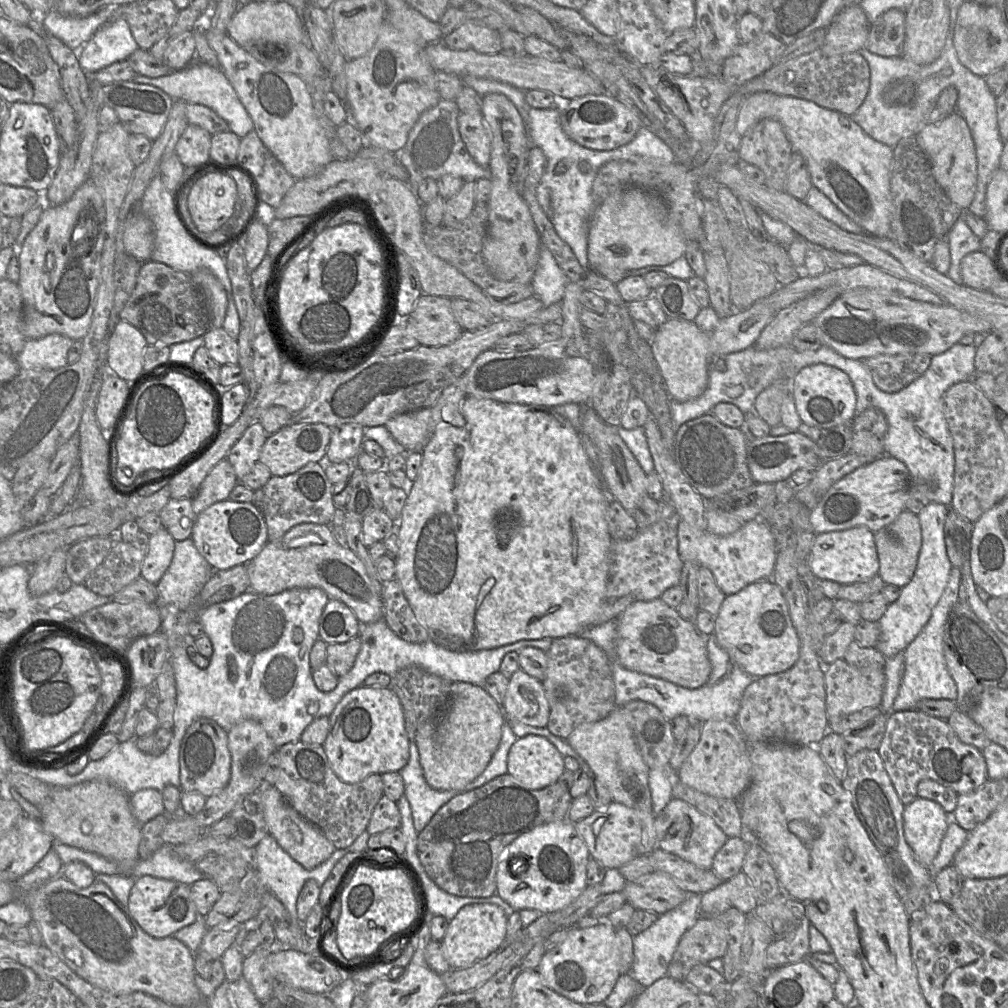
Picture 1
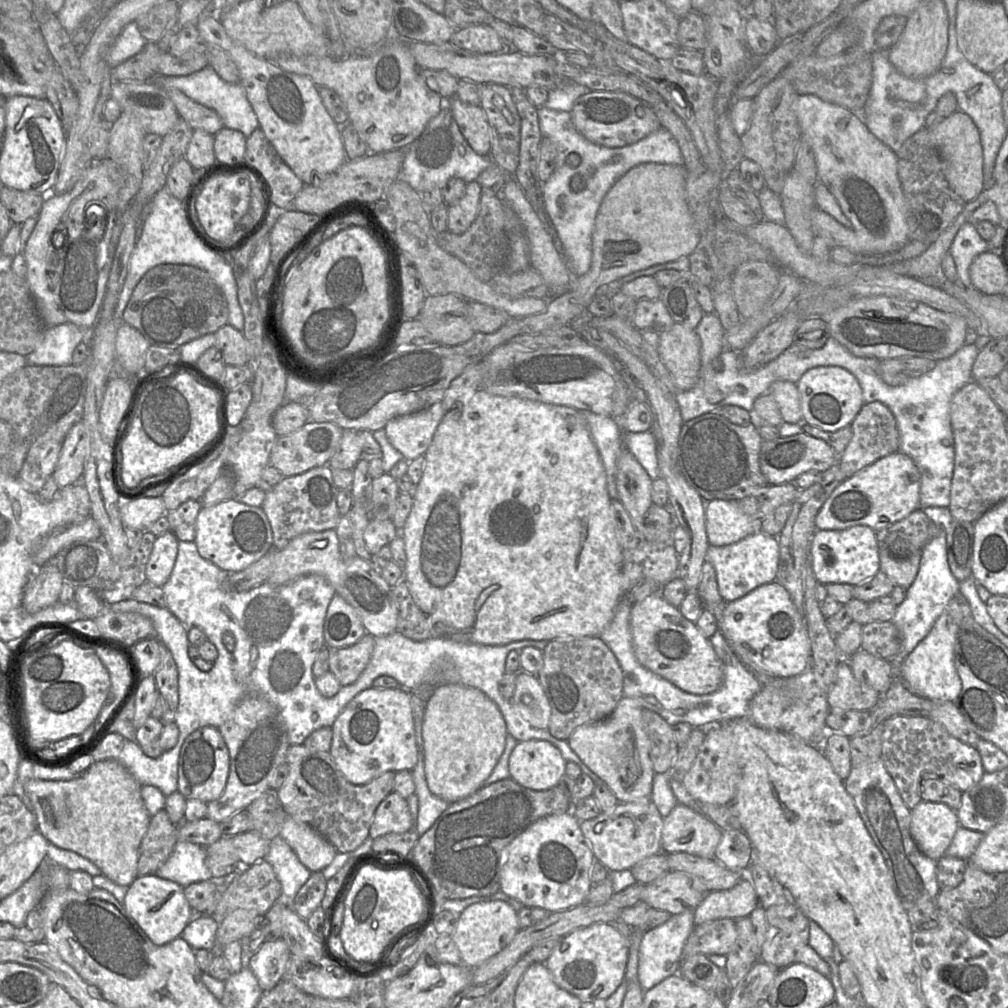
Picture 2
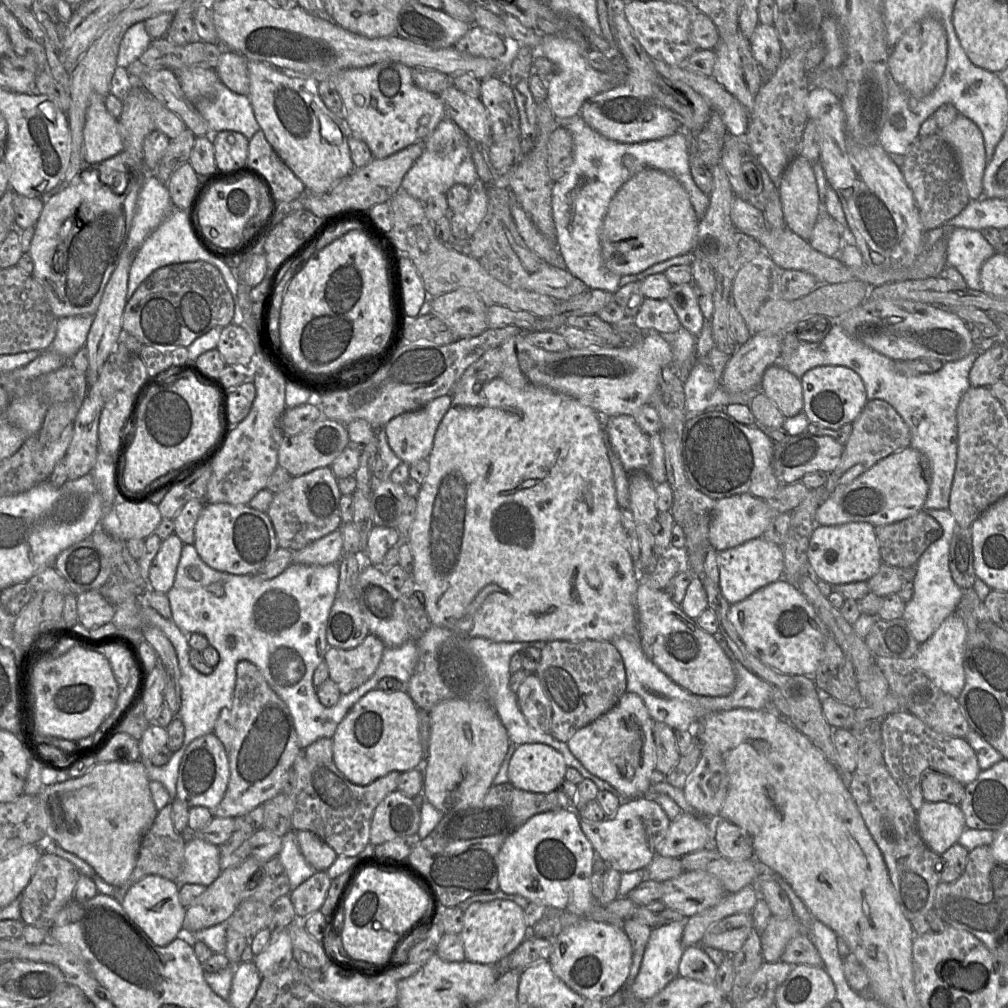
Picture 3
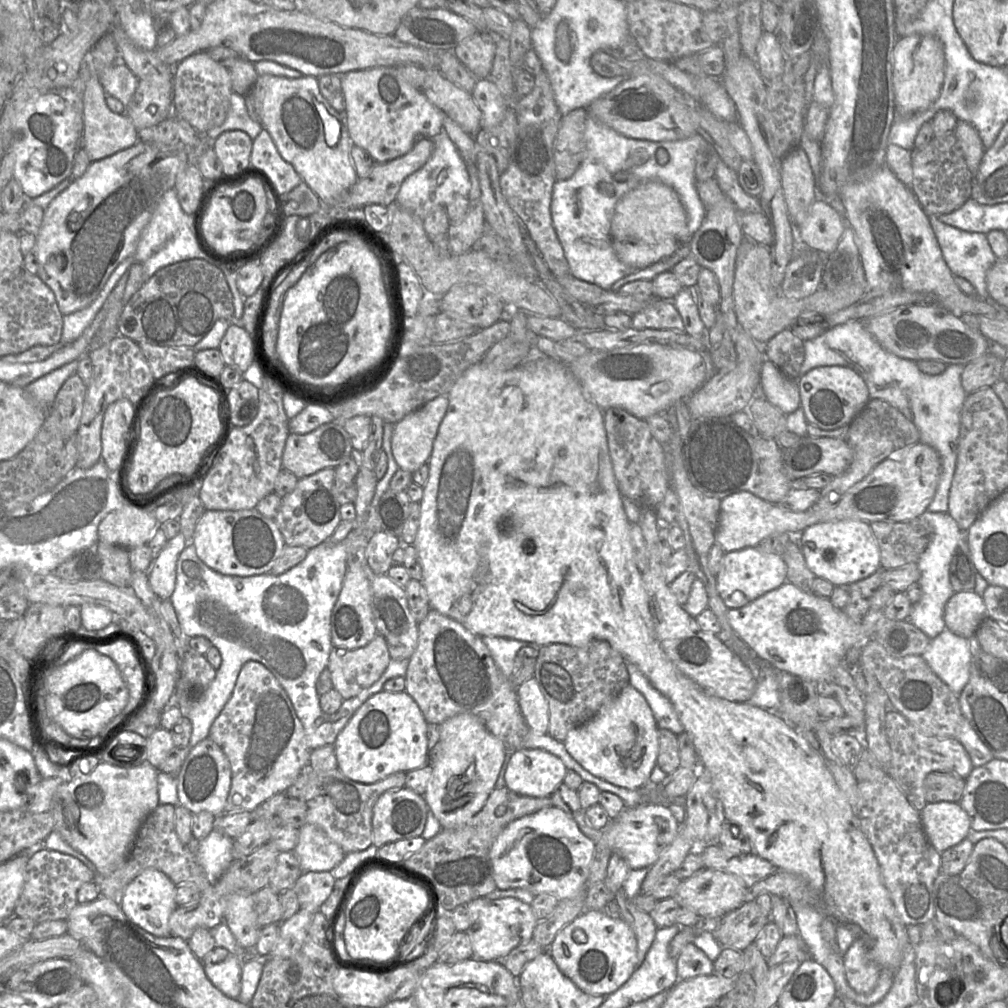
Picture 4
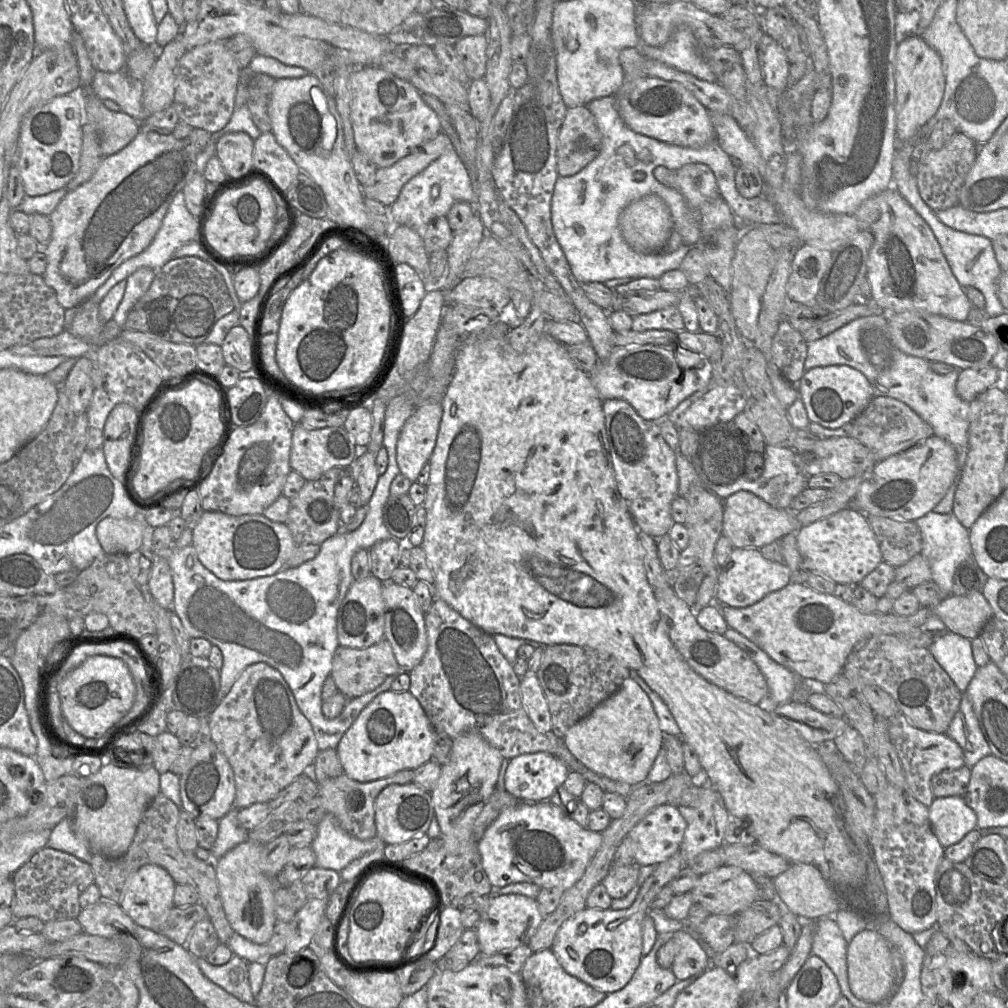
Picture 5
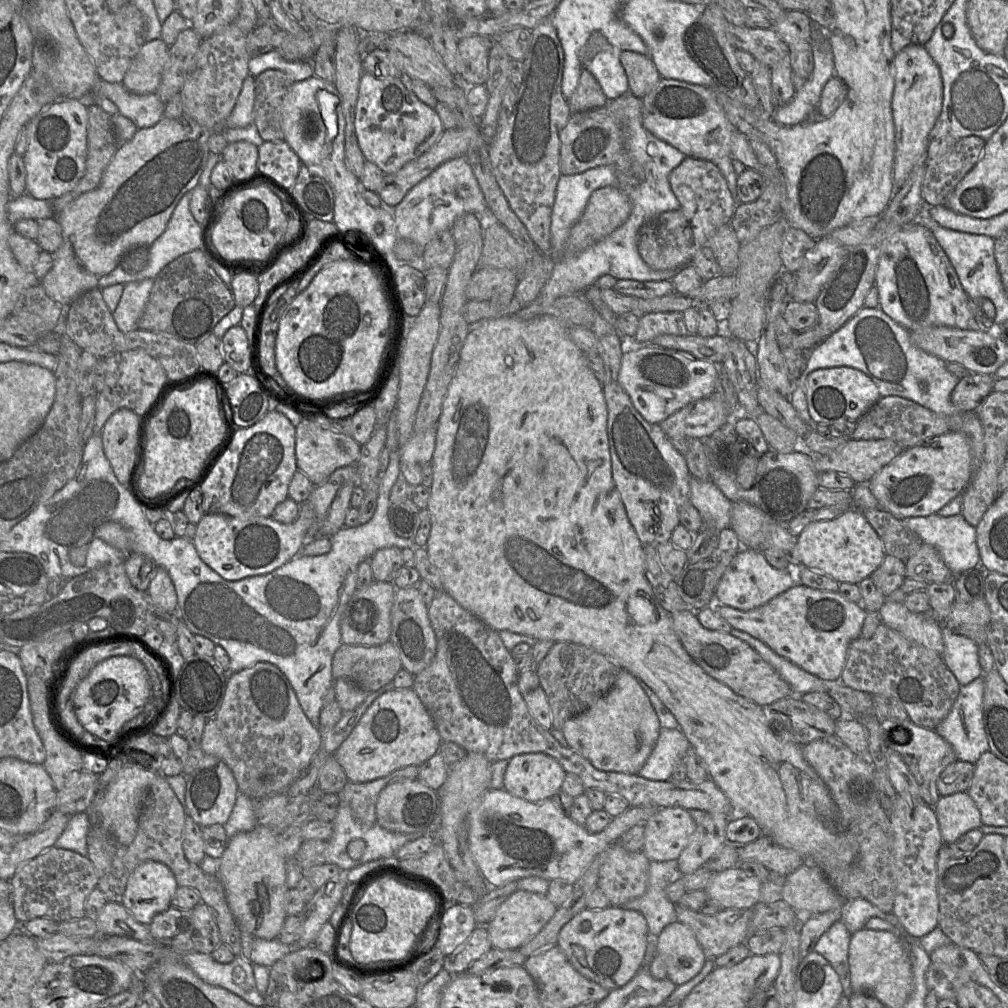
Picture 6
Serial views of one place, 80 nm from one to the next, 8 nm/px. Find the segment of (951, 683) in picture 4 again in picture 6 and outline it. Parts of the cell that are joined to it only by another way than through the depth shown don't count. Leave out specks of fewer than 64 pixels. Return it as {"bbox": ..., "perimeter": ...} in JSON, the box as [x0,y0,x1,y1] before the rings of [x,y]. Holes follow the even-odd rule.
{"bbox":[941,622,983,686],"perimeter":[[[943,622],[942,634],[944,651],[941,655],[945,665],[956,677],[960,686],[972,682],[983,676],[983,670],[979,663],[978,644],[972,639],[960,635]]]}

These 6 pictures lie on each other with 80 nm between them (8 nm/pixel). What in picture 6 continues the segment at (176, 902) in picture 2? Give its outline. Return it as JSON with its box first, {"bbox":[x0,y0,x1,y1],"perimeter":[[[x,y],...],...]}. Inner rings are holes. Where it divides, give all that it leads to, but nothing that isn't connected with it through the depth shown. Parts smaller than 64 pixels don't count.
{"bbox":[121,861,177,926],"perimeter":[[[145,861],[129,876],[121,903],[139,923],[149,926],[156,915],[171,907],[177,888],[175,876],[168,866],[157,861]]]}

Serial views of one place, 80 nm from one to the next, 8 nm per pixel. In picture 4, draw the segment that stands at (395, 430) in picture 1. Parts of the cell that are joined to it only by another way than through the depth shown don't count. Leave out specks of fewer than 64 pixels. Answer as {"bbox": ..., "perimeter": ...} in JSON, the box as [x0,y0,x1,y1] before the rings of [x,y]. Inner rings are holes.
{"bbox":[391,394,448,472],"perimeter":[[[442,394],[418,409],[404,416],[394,424],[391,448],[398,467],[407,472],[415,472],[421,465],[428,463],[438,427],[448,407],[448,394]]]}

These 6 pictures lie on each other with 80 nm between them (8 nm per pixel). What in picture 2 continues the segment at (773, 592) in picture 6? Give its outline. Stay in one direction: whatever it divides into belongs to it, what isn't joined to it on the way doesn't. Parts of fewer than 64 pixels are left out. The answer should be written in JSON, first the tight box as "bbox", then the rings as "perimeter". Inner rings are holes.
{"bbox":[706,531,779,603],"perimeter":[[[763,531],[748,535],[736,543],[725,546],[709,546],[706,561],[710,562],[716,572],[718,591],[728,603],[737,600],[755,588],[775,581],[779,563],[779,543]]]}

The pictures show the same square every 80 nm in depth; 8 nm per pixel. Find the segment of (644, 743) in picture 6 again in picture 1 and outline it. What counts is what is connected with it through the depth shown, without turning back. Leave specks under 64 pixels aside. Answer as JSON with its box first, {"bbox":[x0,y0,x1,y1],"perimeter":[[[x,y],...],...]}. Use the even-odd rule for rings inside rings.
{"bbox":[566,706,652,812],"perimeter":[[[616,706],[605,718],[581,724],[566,739],[587,762],[594,775],[608,789],[615,802],[627,807],[652,812],[648,775],[650,768],[640,755],[622,706]]]}

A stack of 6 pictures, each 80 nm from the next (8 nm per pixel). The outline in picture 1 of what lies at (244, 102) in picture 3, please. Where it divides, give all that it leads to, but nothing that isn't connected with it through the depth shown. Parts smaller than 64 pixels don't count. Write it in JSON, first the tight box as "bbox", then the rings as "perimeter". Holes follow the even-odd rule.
{"bbox":[132,61,254,138],"perimeter":[[[194,61],[182,70],[172,71],[164,76],[137,75],[132,81],[158,87],[174,100],[182,100],[186,103],[200,104],[210,108],[223,118],[227,122],[229,130],[240,138],[245,137],[254,129],[254,123],[249,113],[220,67],[212,67],[201,61]]]}

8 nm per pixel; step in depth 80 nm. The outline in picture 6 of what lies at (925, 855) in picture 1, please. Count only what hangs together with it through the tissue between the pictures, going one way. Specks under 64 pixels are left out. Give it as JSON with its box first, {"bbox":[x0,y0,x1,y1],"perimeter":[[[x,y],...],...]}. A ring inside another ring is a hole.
{"bbox":[933,792,982,844],"perimeter":[[[967,792],[941,796],[933,808],[944,844],[982,825],[980,811]]]}

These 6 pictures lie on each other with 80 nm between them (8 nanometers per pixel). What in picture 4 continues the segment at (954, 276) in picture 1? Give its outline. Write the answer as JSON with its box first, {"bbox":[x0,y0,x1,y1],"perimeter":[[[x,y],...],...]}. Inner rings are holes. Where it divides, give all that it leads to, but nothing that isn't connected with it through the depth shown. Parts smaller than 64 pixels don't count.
{"bbox":[928,215,998,300],"perimeter":[[[928,215],[930,225],[937,237],[943,258],[954,276],[969,281],[976,289],[981,299],[991,300],[986,284],[986,273],[998,260],[993,253],[987,237],[983,233],[967,232],[946,225],[938,220],[937,216]]]}

